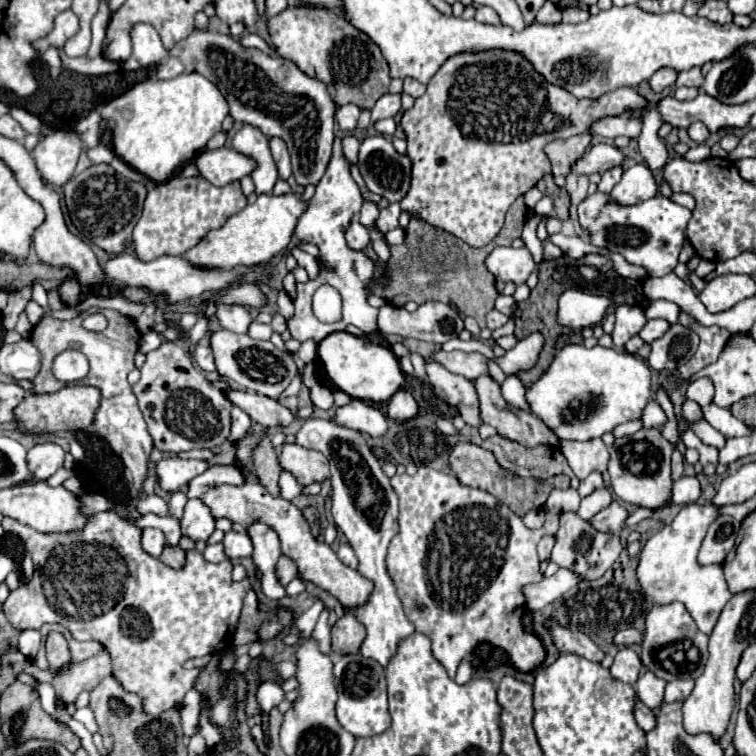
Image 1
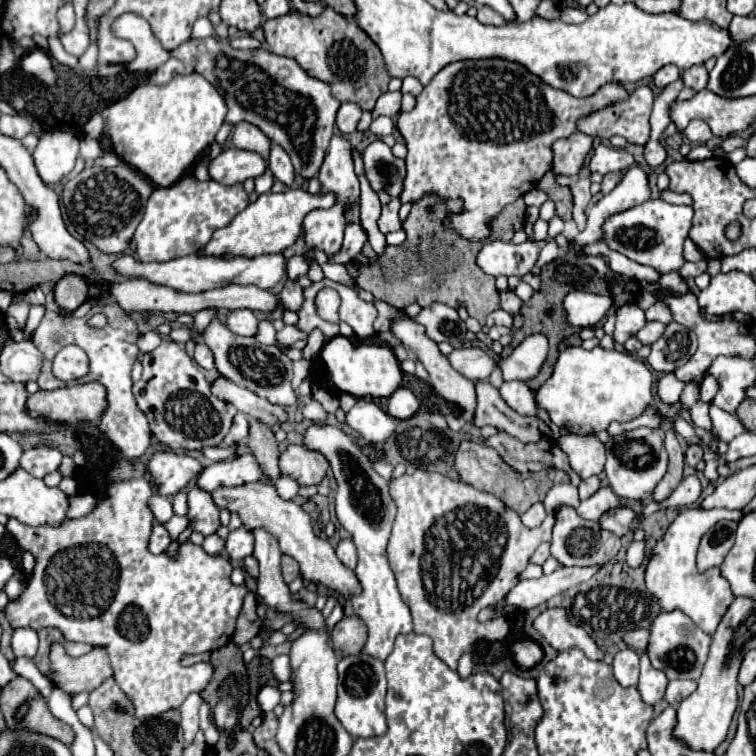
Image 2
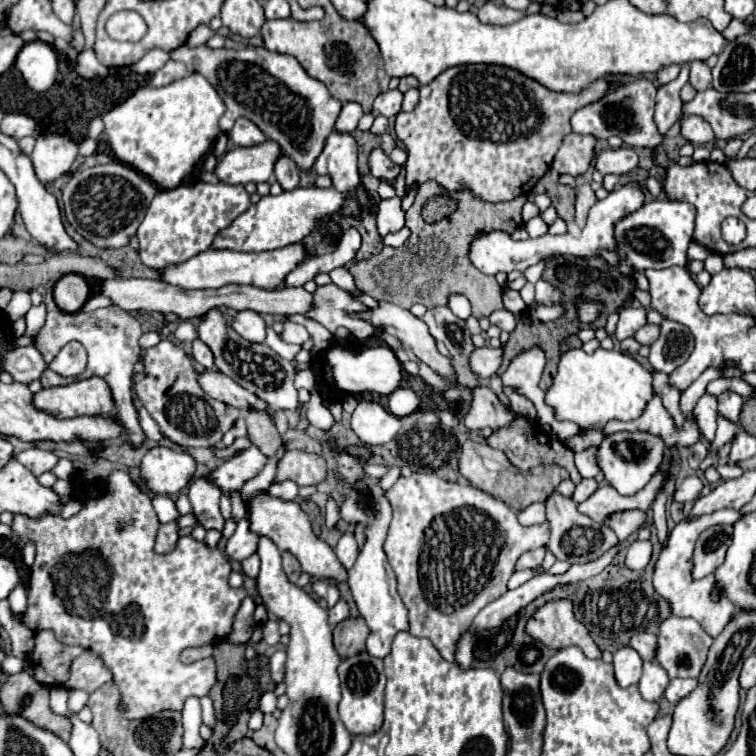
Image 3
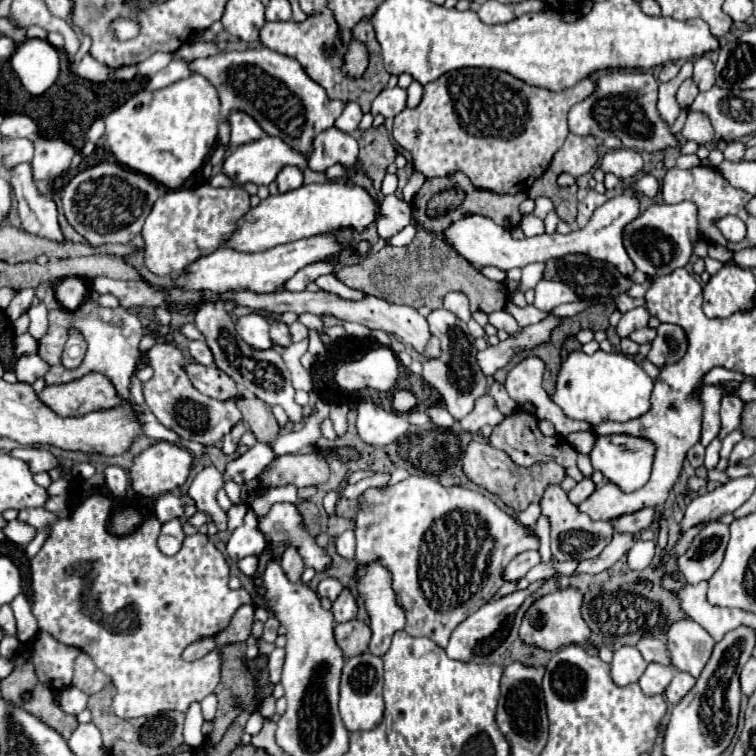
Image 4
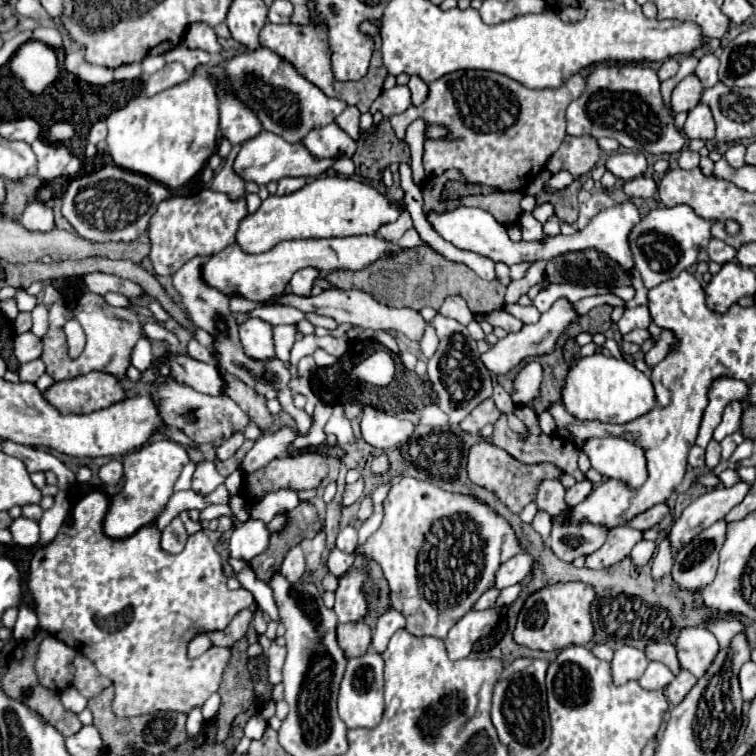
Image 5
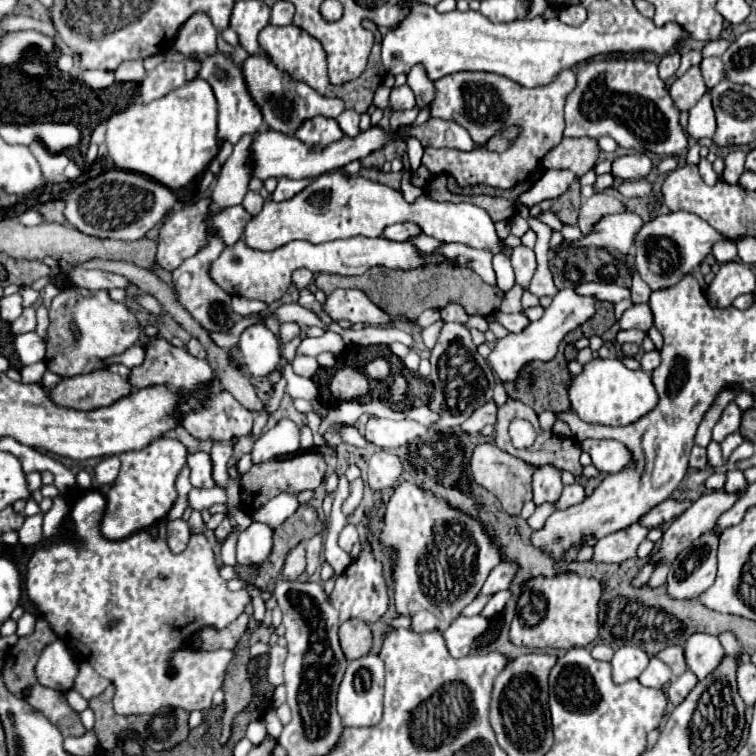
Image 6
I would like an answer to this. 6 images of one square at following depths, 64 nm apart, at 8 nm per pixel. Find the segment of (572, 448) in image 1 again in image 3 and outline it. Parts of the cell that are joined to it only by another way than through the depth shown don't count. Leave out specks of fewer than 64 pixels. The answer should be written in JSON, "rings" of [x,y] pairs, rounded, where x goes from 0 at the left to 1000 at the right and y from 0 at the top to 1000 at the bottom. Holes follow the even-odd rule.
{"rings":[[[780,590],[775,595],[759,598],[759,614],[770,632],[786,632],[794,627],[791,616],[791,590]]]}

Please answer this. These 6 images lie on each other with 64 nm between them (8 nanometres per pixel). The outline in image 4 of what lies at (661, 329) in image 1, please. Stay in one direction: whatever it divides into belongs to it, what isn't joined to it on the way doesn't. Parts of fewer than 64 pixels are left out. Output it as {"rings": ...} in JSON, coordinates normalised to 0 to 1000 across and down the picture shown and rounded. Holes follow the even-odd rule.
{"rings":[[[852,431],[852,434],[841,437],[841,439],[836,439],[836,444],[833,444],[833,450],[844,452],[844,455],[854,455],[854,452],[862,452],[865,447],[868,447],[868,437],[865,437],[865,434],[860,434],[860,431]]]}

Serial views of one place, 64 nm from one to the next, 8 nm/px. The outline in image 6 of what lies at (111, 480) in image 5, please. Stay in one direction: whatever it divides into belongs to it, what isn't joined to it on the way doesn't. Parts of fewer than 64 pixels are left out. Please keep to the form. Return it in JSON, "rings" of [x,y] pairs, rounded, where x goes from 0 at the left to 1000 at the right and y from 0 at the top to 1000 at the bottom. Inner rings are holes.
{"rings":[[[143,603],[140,608],[135,608],[127,616],[127,635],[135,638],[135,640],[148,640],[153,635],[156,624],[159,624],[159,608],[156,608],[156,603]]]}

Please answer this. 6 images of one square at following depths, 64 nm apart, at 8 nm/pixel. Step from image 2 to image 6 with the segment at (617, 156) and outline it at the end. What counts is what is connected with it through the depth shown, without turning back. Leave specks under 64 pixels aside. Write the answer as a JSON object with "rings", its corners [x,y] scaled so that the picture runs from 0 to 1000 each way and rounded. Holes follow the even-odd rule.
{"rings":[[[831,204],[810,214],[810,230],[820,238],[844,238],[854,235],[862,225],[862,214],[854,204]]]}

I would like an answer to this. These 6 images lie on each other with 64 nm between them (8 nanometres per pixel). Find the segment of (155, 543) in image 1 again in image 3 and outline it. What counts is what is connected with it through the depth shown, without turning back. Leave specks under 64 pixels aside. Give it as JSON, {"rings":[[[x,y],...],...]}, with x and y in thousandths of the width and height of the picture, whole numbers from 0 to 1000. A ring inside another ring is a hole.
{"rings":[[[222,690],[222,693],[212,693],[209,704],[206,704],[206,720],[204,728],[209,733],[222,733],[230,728],[233,722],[233,712],[235,712],[235,696],[233,690]]]}

